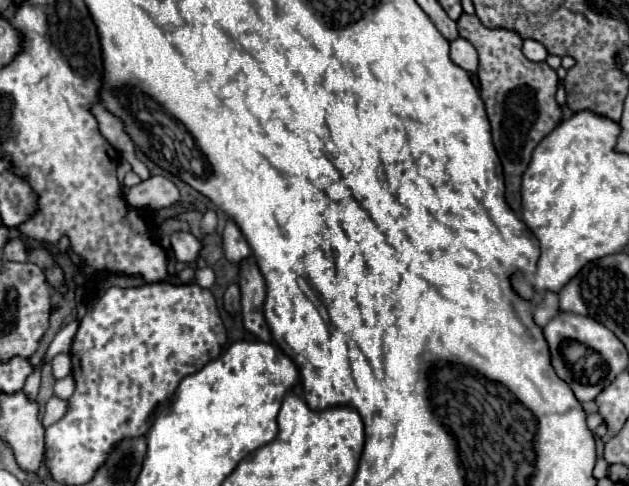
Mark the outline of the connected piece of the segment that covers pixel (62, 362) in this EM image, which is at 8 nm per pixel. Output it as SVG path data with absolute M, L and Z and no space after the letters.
M57 354L57 356L53 358L51 366L53 366L53 376L55 376L57 380L69 376L69 372L71 372L71 360L69 360L69 354Z

